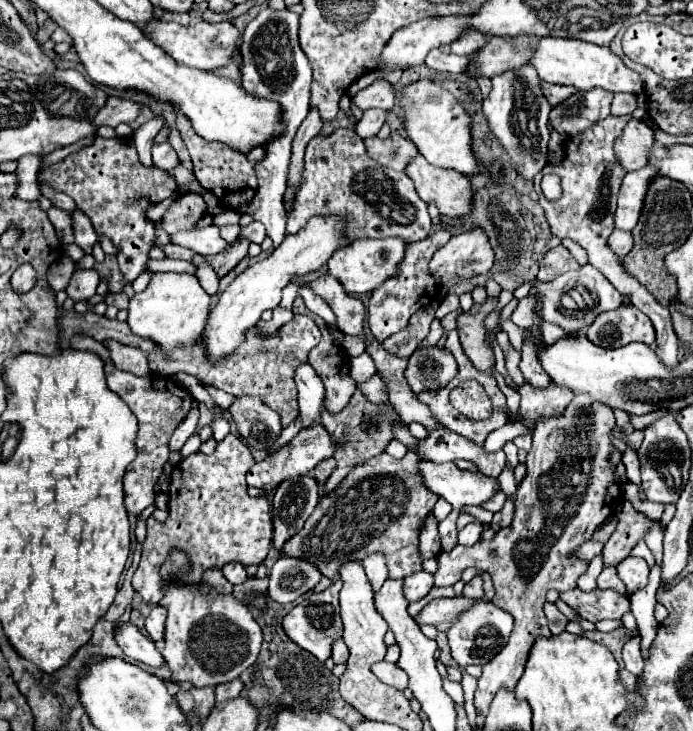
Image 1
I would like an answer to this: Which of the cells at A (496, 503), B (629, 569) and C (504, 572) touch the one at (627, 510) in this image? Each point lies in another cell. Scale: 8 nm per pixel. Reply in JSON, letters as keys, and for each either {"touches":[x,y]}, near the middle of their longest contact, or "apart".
{"A":"apart","B":{"touches":[622,560]},"C":{"touches":[617,507]}}

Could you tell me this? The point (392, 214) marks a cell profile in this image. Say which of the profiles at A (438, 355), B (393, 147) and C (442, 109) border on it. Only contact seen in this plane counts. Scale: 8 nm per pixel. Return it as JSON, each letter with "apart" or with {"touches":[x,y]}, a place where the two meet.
{"A":"apart","B":{"touches":[377,161]},"C":"apart"}

